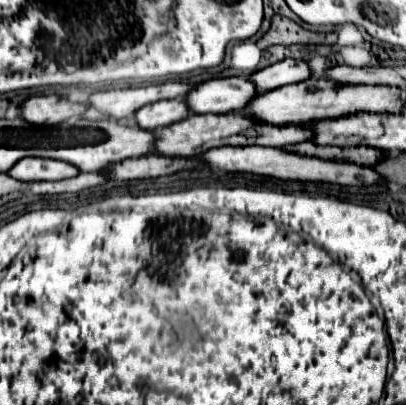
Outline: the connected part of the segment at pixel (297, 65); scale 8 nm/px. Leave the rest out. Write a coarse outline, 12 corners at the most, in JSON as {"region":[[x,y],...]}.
{"region":[[282,60],[250,76],[258,92],[310,78],[302,60]]}

